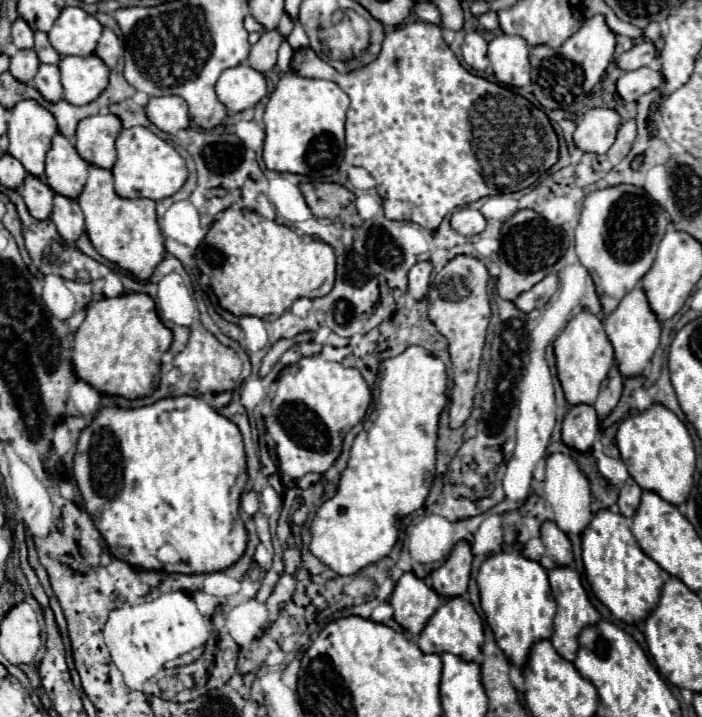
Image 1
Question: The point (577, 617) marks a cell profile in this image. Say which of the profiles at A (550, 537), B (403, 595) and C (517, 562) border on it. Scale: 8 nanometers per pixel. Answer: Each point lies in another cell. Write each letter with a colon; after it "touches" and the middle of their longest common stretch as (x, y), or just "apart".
A: touches (558, 566)
B: apart
C: touches (555, 603)

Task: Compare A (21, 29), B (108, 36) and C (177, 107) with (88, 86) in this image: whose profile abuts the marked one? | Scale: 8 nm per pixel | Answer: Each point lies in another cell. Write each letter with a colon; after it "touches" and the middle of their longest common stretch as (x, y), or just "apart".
A: apart
B: touches (102, 60)
C: apart

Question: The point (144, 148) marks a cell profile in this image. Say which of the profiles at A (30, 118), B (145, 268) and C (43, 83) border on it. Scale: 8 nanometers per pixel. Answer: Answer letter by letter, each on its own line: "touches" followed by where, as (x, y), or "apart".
A: apart
B: touches (127, 197)
C: apart

